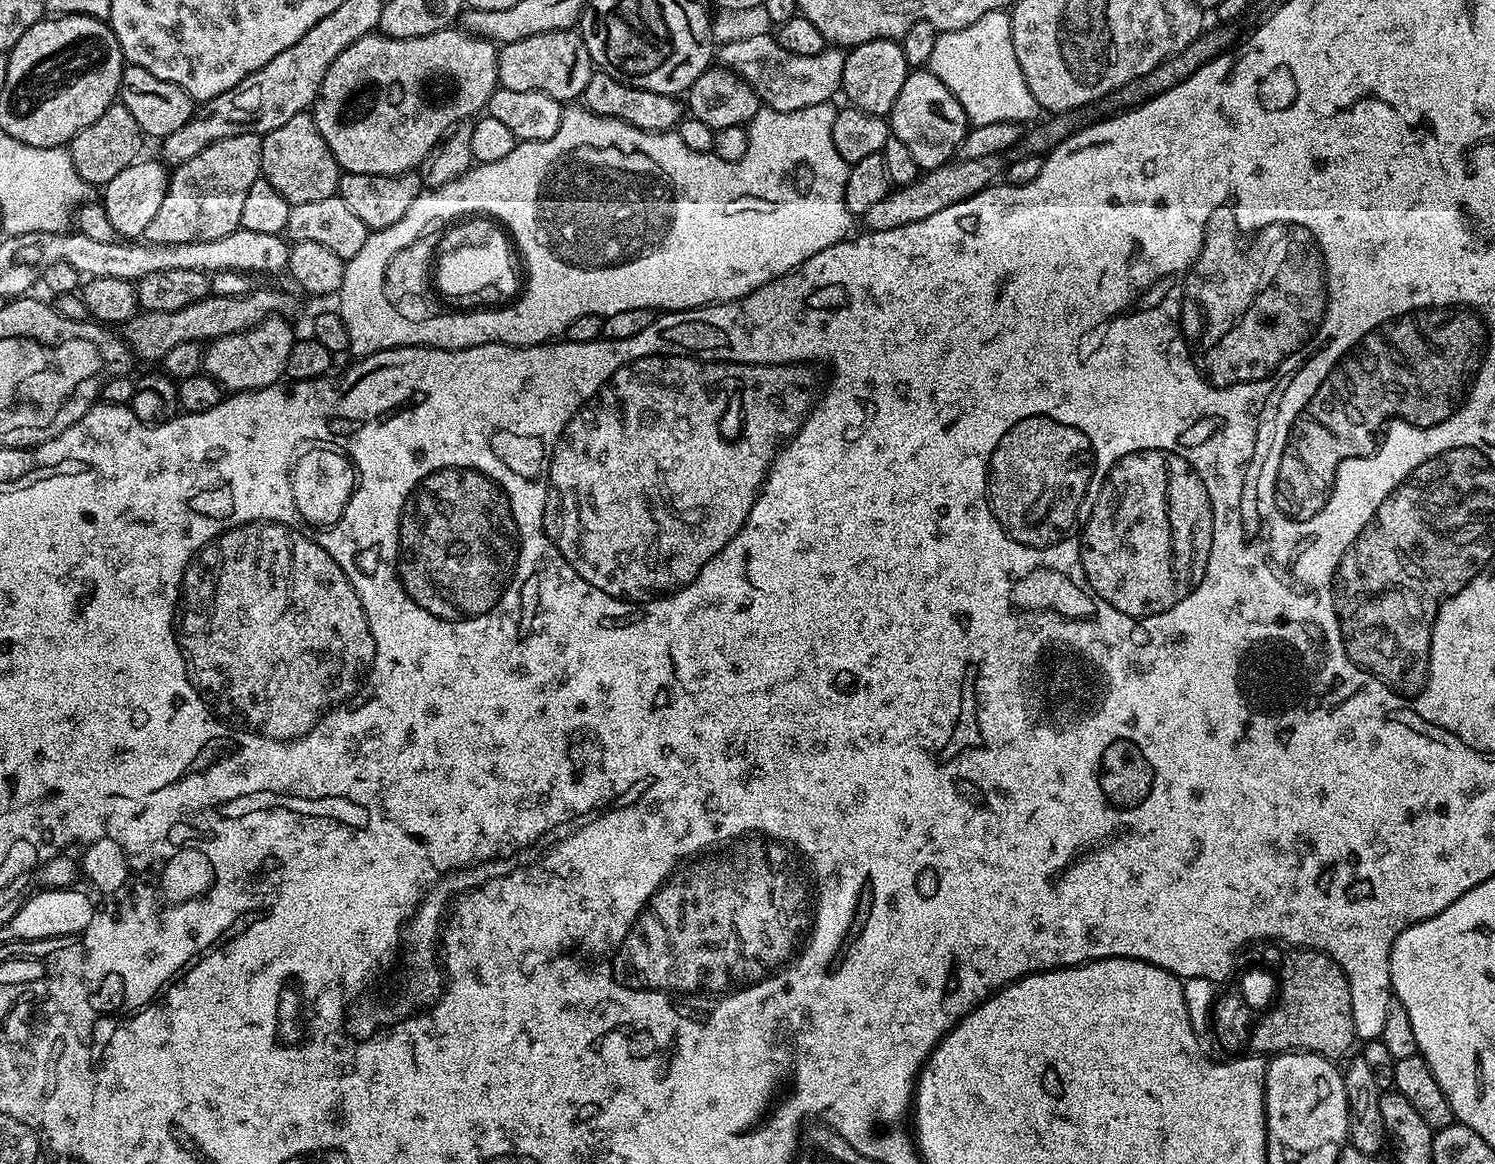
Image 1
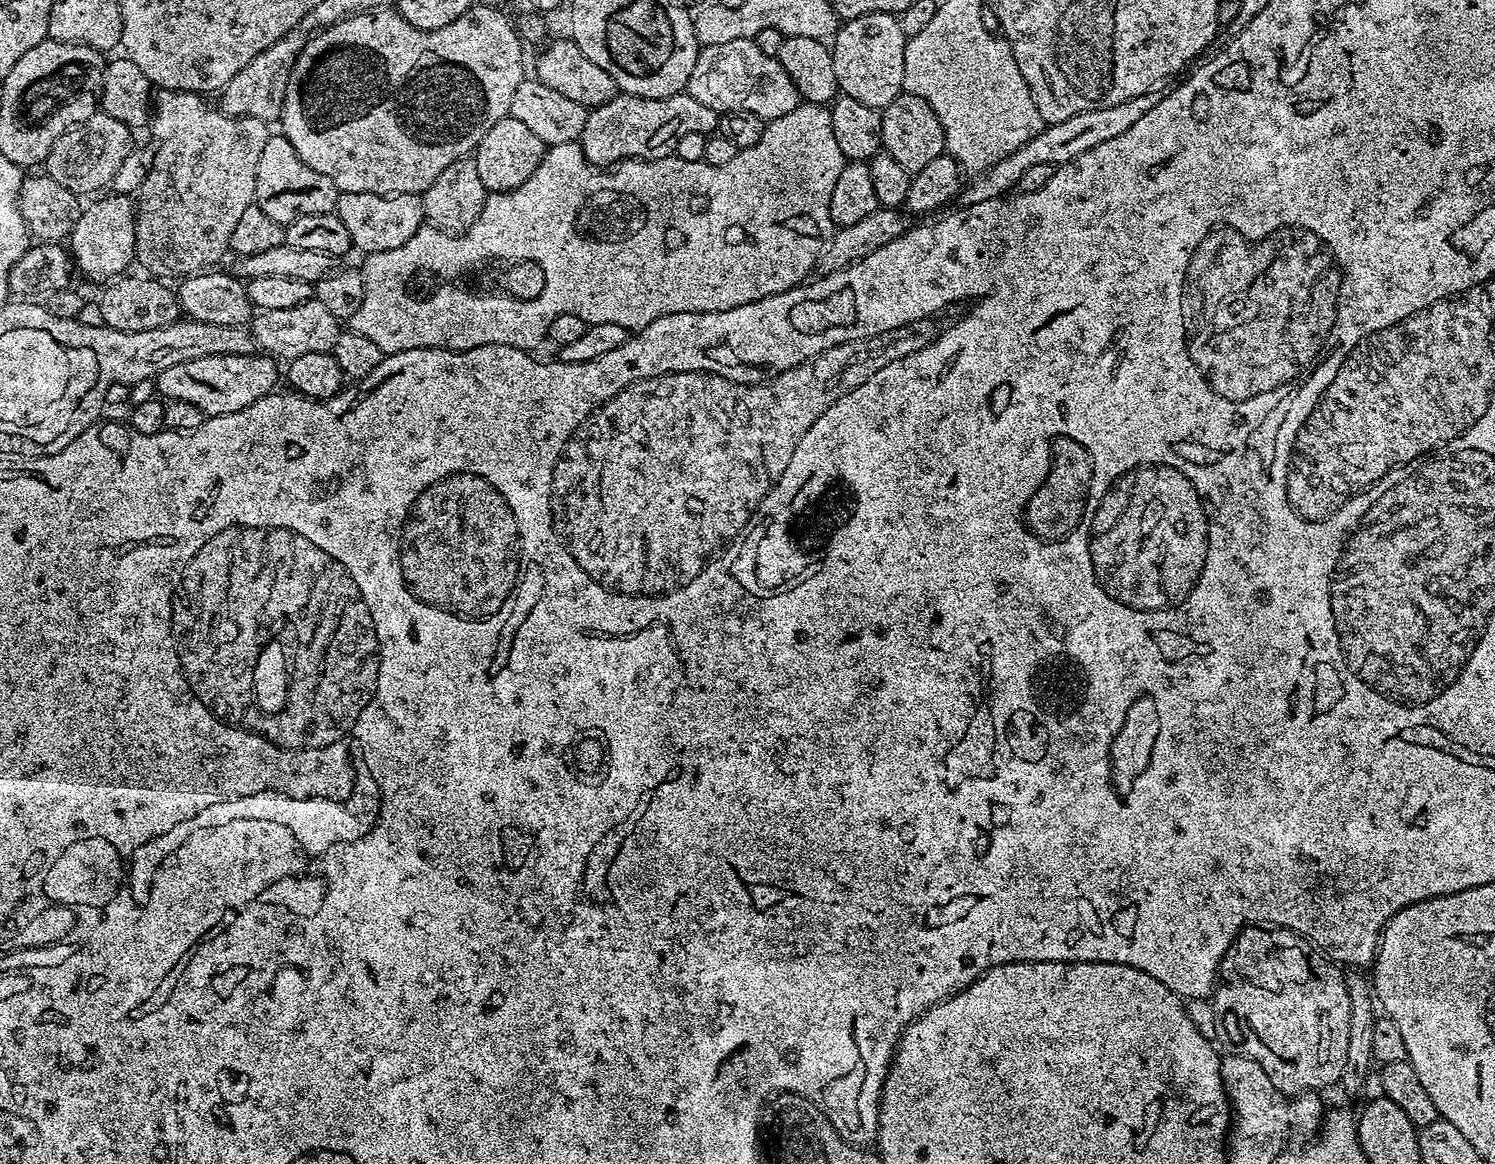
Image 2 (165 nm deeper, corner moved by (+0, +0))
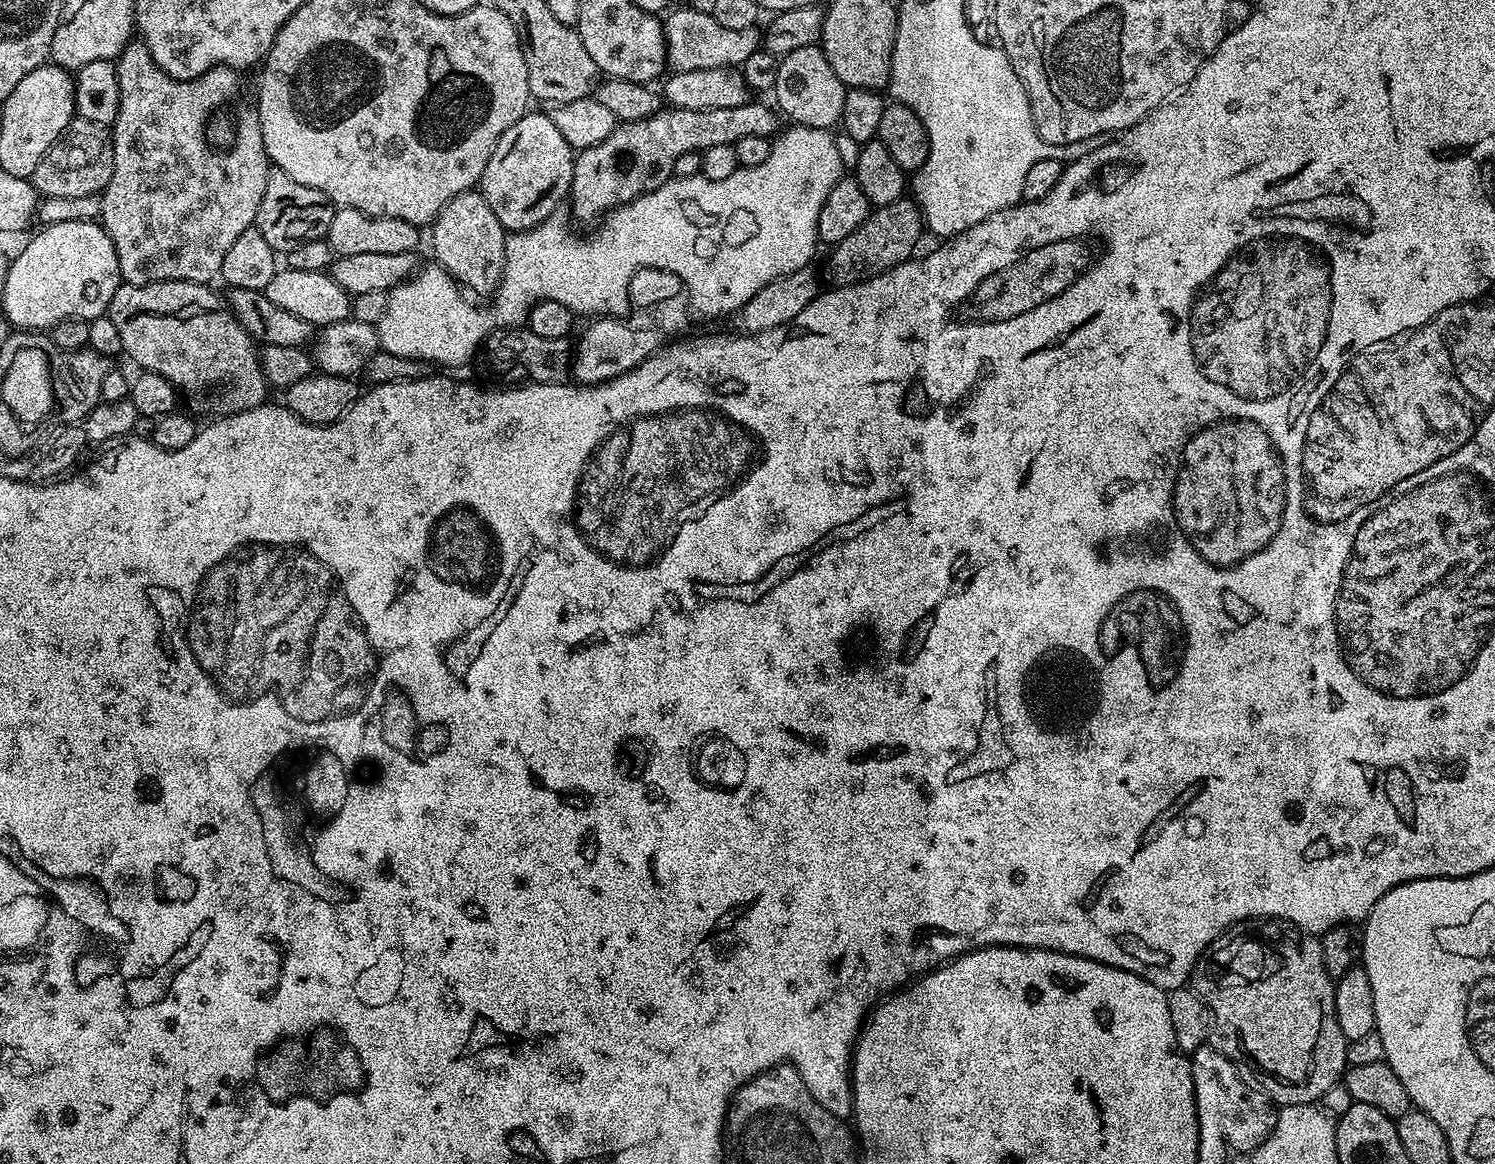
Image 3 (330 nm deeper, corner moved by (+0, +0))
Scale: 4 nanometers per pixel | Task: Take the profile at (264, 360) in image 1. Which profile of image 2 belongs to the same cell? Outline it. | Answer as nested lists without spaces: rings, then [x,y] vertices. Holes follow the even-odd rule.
[[[210,354],[206,358],[190,358],[190,362],[178,362],[178,366],[169,366],[156,377],[154,388],[165,401],[191,402],[204,412],[205,417],[234,414],[238,410],[246,410],[258,398],[269,396],[277,387],[276,379],[281,379],[282,372],[276,369],[277,361],[267,354],[235,356],[234,354]]]

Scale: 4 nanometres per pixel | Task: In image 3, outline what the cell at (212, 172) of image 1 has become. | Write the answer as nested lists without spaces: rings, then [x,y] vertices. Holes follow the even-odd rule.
[[[139,38],[127,44],[114,63],[118,74],[118,114],[110,125],[113,176],[100,196],[98,220],[114,242],[121,281],[125,284],[153,284],[163,280],[208,284],[212,279],[215,281],[220,274],[222,258],[226,258],[226,250],[234,246],[242,230],[255,225],[270,171],[260,120],[255,111],[241,114],[236,145],[229,152],[215,152],[204,133],[212,112],[235,98],[241,73],[219,64],[193,80],[175,80],[158,67],[150,50]]]

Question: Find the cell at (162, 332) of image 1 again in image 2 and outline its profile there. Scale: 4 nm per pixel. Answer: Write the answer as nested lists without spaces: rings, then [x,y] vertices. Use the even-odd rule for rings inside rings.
[[[313,298],[305,304],[290,306],[290,310],[257,311],[250,321],[250,331],[257,349],[287,362],[301,354],[331,352],[341,334],[342,324],[334,314],[330,314],[330,310],[326,310],[326,306],[322,306],[322,302]]]

